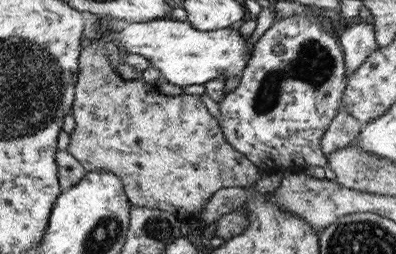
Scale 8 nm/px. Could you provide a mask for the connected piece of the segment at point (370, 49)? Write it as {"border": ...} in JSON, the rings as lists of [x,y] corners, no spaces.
{"border":[[[374,21],[356,22],[341,33],[347,77],[379,48],[375,39]]]}

